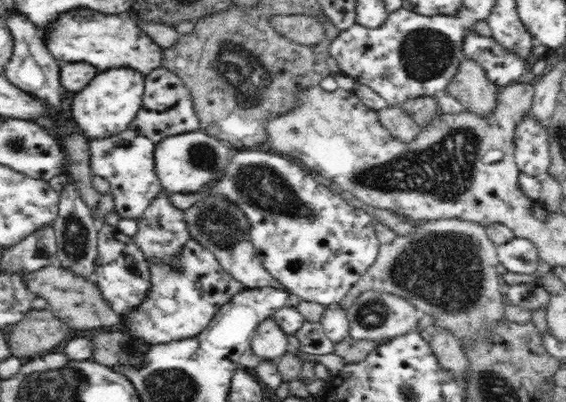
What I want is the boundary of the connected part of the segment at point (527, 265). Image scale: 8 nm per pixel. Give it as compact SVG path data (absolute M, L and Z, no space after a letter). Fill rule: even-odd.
M514 237L510 242L497 245L499 262L510 272L520 274L536 273L539 254L534 245L524 239Z

